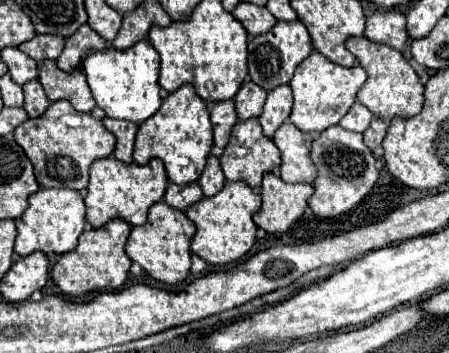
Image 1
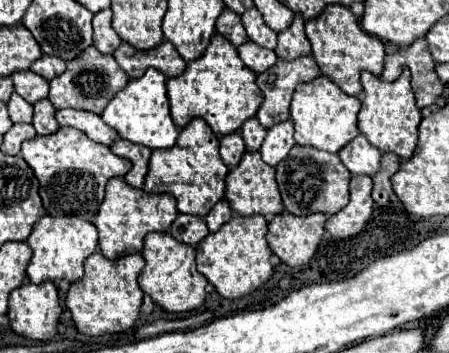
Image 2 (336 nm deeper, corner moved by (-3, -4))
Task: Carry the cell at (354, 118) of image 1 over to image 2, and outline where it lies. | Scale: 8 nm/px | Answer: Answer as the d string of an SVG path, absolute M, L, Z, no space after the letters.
M358 134L352 142L348 142L348 146L344 146L344 150L340 150L338 156L352 174L374 176L376 170L380 168L382 154L380 150L376 150L376 146L364 140L362 134Z

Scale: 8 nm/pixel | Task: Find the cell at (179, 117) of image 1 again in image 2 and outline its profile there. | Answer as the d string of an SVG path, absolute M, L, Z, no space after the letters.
M194 118L194 122L180 130L172 150L152 150L144 190L154 194L168 192L178 200L178 212L206 216L210 208L224 198L226 174L228 166L218 154L218 136L202 118Z

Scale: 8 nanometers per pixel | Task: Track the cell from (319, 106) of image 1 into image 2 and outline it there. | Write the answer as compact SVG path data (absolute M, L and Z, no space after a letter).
M318 76L312 82L304 82L300 90L296 90L290 106L290 118L294 122L294 140L300 146L314 146L318 150L326 152L338 152L342 146L346 146L352 138L356 138L358 126L356 126L356 114L360 110L360 100L356 96L344 94L332 80L326 76Z

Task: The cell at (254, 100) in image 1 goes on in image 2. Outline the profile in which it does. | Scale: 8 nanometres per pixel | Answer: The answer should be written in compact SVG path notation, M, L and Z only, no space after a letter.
M252 116L252 118L248 118L248 122L244 122L244 126L240 128L240 134L246 142L246 150L260 150L266 130L264 130L264 126L260 126L258 118Z

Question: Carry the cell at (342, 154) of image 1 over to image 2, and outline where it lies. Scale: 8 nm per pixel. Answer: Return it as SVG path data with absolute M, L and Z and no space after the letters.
M352 176L350 178L350 202L336 216L334 214L328 216L324 228L334 238L350 238L362 232L374 210L374 200L370 192L372 192L372 178Z

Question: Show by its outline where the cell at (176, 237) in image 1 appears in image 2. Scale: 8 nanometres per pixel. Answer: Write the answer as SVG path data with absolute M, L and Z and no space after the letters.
M152 232L144 238L142 256L146 260L144 270L140 272L140 288L164 310L168 312L188 312L198 308L206 298L206 276L196 270L194 248L176 242L168 232Z

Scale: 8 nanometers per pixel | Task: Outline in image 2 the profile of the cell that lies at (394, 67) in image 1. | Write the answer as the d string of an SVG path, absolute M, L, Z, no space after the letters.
M408 70L396 80L386 82L380 76L362 74L362 108L358 112L358 128L360 132L380 150L380 152L394 152L400 158L410 158L416 144L418 144L418 124L422 114L414 102L414 94L410 88L410 74Z

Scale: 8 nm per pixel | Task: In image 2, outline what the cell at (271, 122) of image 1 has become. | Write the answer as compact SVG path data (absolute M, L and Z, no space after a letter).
M284 120L284 122L278 122L276 126L270 126L266 130L266 138L264 138L264 144L260 148L262 160L270 166L276 166L282 158L286 158L290 148L296 144L292 134L294 134L294 126L290 120Z

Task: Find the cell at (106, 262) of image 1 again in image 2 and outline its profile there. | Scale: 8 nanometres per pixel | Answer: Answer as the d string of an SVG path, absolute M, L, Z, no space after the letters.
M100 252L90 254L90 258L84 260L84 276L72 282L66 294L66 306L72 312L76 328L86 336L116 334L132 328L140 314L144 294L138 286L138 274L142 268L144 258L140 252L122 256L118 260L104 258Z

